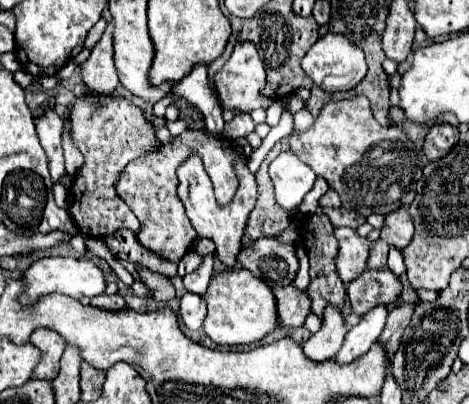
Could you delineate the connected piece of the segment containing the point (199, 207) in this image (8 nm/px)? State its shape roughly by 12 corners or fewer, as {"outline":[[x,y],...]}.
{"outline":[[198,155],[178,169],[178,195],[198,237],[232,269],[256,205],[256,179],[238,157],[240,189],[220,207]]}

